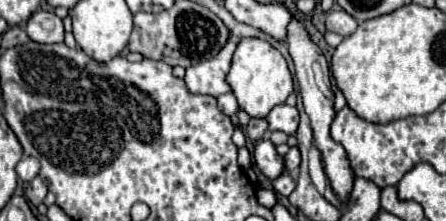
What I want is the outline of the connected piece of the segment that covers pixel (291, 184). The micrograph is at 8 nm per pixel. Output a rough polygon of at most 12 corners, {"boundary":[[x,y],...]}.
{"boundary":[[288,172],[274,178],[274,192],[290,196],[296,182]]}

